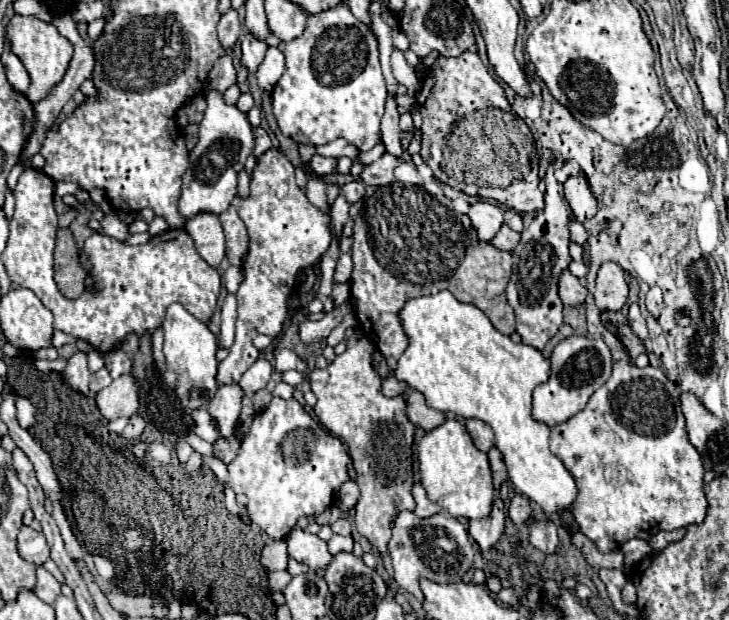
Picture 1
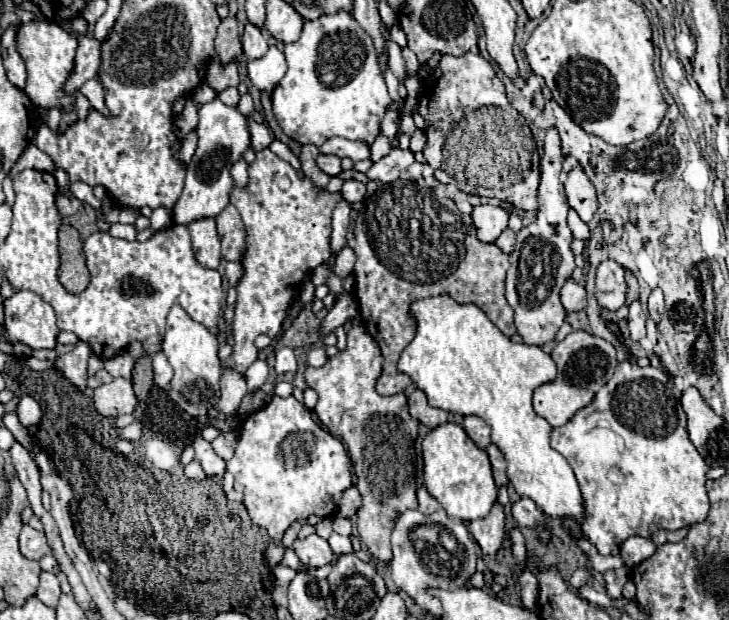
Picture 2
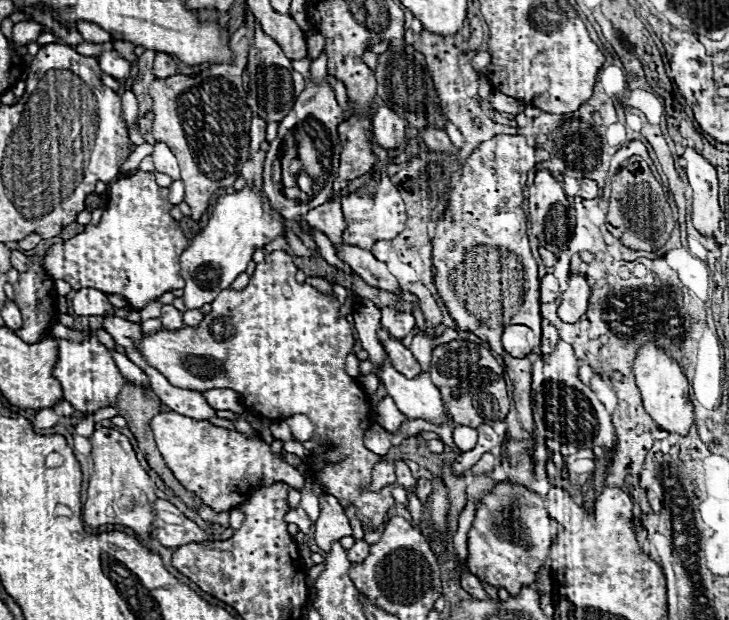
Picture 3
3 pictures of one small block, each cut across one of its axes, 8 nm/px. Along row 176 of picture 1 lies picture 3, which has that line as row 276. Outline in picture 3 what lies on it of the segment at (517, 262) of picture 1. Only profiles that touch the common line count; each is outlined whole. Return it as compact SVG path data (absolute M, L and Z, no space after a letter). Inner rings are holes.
M546 274L540 282L540 298L542 302L552 302L560 296L560 284L554 274Z

